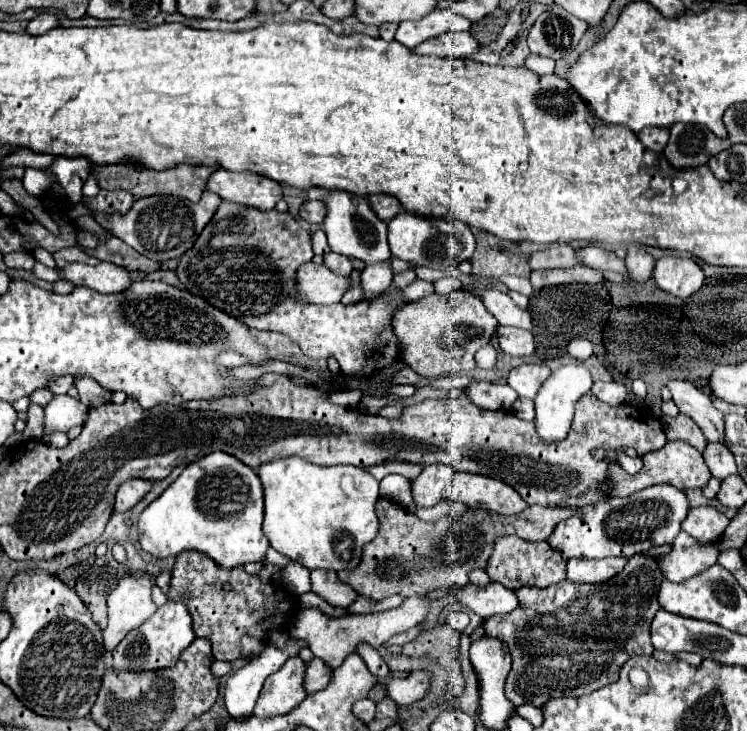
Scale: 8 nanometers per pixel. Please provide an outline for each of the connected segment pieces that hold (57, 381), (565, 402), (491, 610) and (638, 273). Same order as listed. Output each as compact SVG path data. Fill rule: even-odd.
M62 376L62 378L54 378L52 382L48 382L48 390L54 392L54 394L66 394L68 388L74 384L74 378L72 376Z
M566 364L550 374L548 382L544 382L544 386L538 390L534 398L534 406L536 406L534 424L536 424L536 434L540 436L540 440L550 444L550 442L560 442L568 436L568 430L572 426L574 406L578 398L590 390L590 386L592 386L592 376L582 364Z
M490 582L490 586L462 586L462 590L452 590L452 594L456 594L458 602L466 608L470 608L472 612L476 612L482 618L488 616L496 616L496 614L506 614L514 608L518 608L518 598L516 592L498 584L498 582Z
M630 248L626 256L626 266L630 272L630 278L636 282L646 282L652 276L656 260L644 250L644 248Z

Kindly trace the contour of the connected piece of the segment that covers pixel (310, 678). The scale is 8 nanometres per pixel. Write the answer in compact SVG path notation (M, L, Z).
M314 658L312 662L308 662L308 670L306 670L306 692L316 692L322 690L324 686L328 686L332 670L328 666L324 666L322 660Z

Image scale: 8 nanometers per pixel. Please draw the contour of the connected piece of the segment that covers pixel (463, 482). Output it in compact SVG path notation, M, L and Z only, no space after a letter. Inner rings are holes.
M454 472L452 482L446 486L446 498L452 502L462 502L468 508L484 506L484 508L498 512L498 514L518 514L520 510L524 510L524 506L528 506L512 486L508 486L500 480L480 476L480 474L470 474L470 472Z

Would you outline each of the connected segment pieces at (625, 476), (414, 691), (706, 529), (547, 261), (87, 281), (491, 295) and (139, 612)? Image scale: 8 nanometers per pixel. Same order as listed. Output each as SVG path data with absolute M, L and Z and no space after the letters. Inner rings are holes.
M674 440L674 442L668 442L664 448L656 450L656 452L648 452L642 456L644 460L644 466L638 474L630 476L628 472L622 470L622 466L618 464L618 456L616 456L613 450L602 449L602 456L604 459L610 460L610 494L612 496L628 496L628 494L634 494L638 490L644 490L648 486L654 486L654 484L670 484L678 490L688 490L688 488L702 488L710 478L710 470L708 466L704 464L704 458L702 454L688 442L682 442L682 440Z
M414 670L404 680L392 678L388 682L388 696L398 706L414 704L426 696L426 692L430 688L430 678L432 678L432 674L428 670Z
M700 506L700 508L690 508L686 520L682 522L682 530L698 542L710 542L724 532L728 522L730 518L726 518L714 506Z
M554 244L548 250L534 252L528 258L528 264L532 270L548 270L548 268L572 268L578 266L578 254L576 248L570 244Z
M74 262L62 270L62 276L64 280L70 280L74 286L88 286L102 294L124 292L132 284L132 274L126 268L116 266L112 262L100 262L98 266Z
M480 288L474 290L474 294L482 300L482 304L488 308L488 312L492 316L496 316L496 320L500 324L508 324L508 326L520 326L530 330L532 328L532 320L530 314L526 310L520 310L504 292L498 290L488 290L488 288Z
M148 572L124 574L120 578L118 586L108 596L108 626L102 632L106 652L112 652L130 630L142 626L142 622L156 612L150 600L152 584Z

